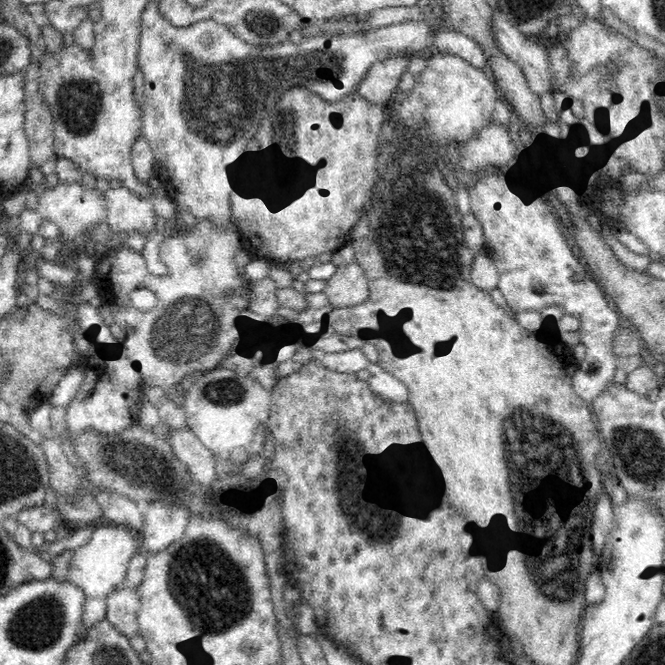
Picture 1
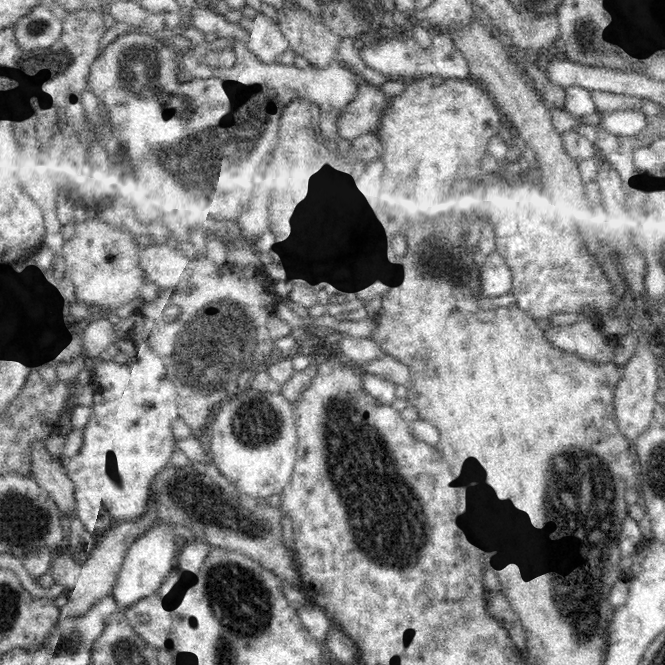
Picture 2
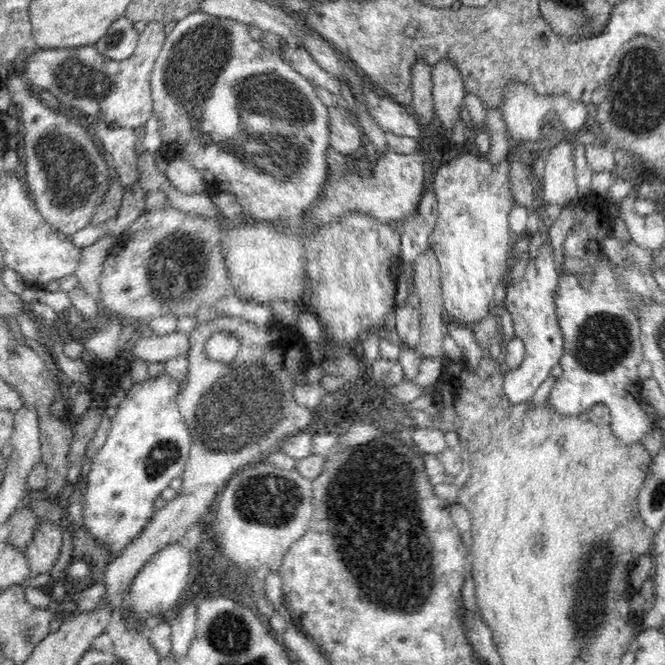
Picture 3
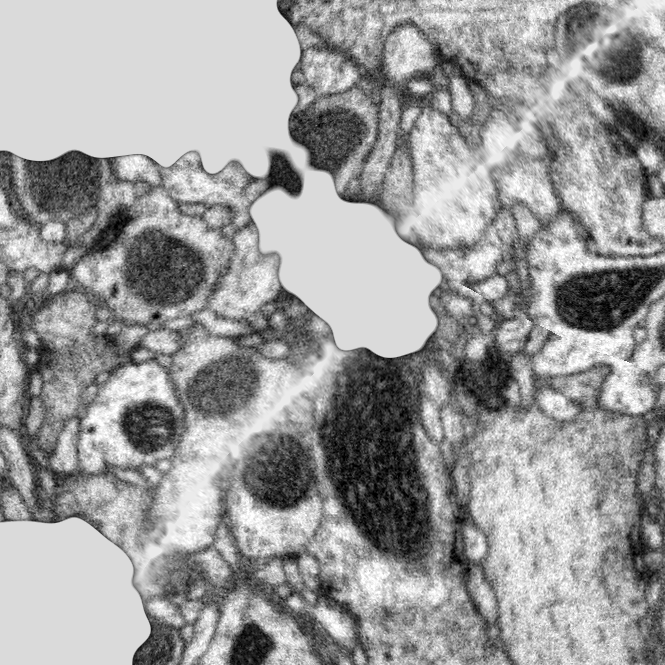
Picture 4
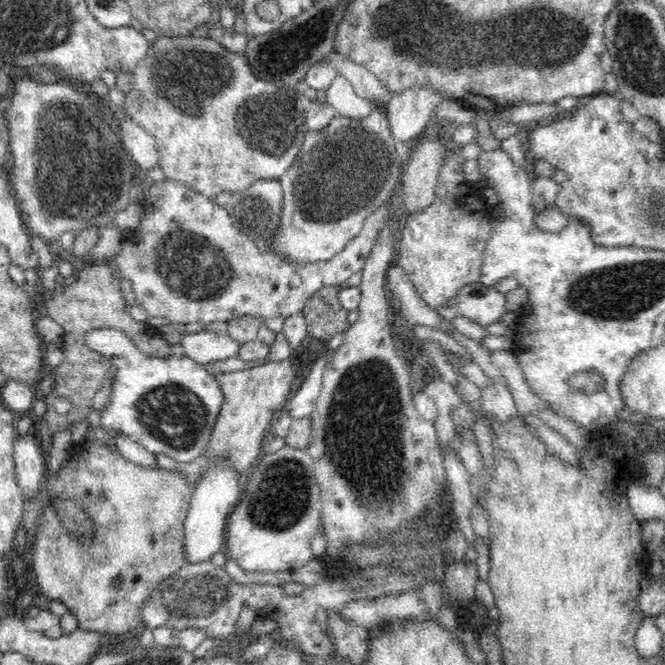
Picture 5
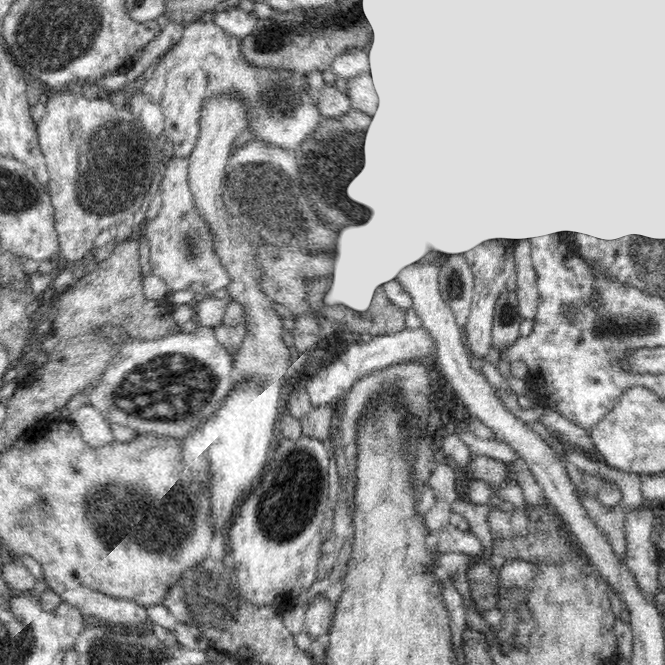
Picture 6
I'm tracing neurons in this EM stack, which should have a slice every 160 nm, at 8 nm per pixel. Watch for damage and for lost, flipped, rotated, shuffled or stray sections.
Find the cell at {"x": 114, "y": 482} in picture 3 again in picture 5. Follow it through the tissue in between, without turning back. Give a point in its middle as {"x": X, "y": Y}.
{"x": 166, "y": 406}

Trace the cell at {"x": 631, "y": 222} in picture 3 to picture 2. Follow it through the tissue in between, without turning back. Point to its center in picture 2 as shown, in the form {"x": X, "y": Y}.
{"x": 664, "y": 153}

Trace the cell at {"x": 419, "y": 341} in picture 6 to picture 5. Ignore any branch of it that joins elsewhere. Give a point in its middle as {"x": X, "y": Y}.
{"x": 303, "y": 402}

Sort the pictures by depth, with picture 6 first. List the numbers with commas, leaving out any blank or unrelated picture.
6, 5, 4, 3, 2, 1

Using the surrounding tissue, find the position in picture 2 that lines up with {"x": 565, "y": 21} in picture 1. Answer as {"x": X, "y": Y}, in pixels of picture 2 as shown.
{"x": 569, "y": 28}

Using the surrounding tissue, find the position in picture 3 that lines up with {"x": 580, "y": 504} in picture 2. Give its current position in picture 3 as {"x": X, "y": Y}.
{"x": 590, "y": 565}

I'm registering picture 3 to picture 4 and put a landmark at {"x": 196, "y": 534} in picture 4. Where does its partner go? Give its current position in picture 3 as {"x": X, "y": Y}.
{"x": 177, "y": 573}

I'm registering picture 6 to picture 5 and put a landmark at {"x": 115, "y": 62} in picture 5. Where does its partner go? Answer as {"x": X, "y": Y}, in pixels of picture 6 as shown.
{"x": 140, "y": 57}

